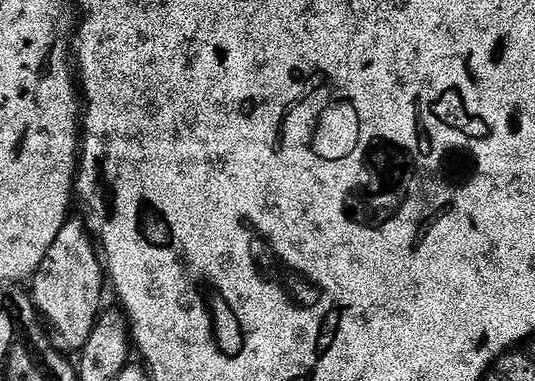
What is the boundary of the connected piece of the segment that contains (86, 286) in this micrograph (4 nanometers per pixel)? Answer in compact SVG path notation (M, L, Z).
M67 219L64 227L60 227L60 235L48 247L48 255L44 255L32 278L34 308L48 326L53 340L66 351L81 351L84 343L88 343L88 335L92 335L104 309L102 288L108 285L99 246L85 224L74 220Z

